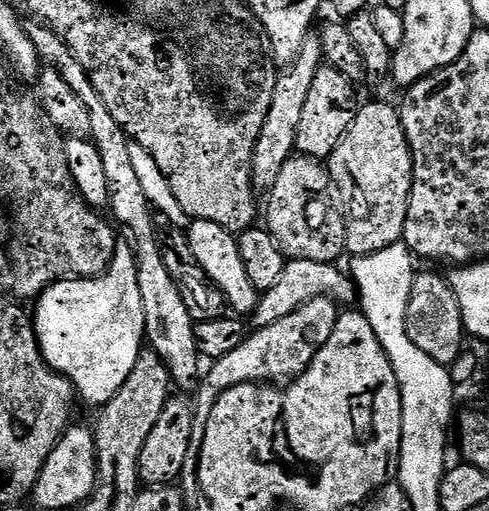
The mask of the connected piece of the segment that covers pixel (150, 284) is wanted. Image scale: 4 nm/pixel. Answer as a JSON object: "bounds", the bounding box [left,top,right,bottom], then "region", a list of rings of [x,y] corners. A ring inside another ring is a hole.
{"bounds":[25,22,201,391],"region":[[[31,22],[26,25],[25,31],[28,38],[33,42],[35,52],[44,65],[53,67],[61,78],[65,78],[69,90],[81,98],[89,113],[89,130],[91,143],[101,150],[101,162],[105,166],[105,179],[109,185],[109,212],[114,223],[125,235],[126,243],[130,244],[135,251],[135,261],[138,266],[139,287],[143,301],[143,312],[145,314],[145,335],[150,349],[157,353],[163,360],[163,364],[170,372],[172,383],[180,391],[192,391],[199,382],[201,368],[199,363],[201,357],[196,348],[195,321],[189,314],[183,298],[183,290],[178,280],[165,267],[165,252],[159,249],[159,240],[155,237],[155,220],[153,207],[145,196],[145,191],[136,177],[136,170],[132,167],[132,160],[129,159],[129,146],[131,141],[117,126],[113,114],[109,114],[105,102],[101,102],[101,94],[93,86],[85,66],[77,62],[77,58],[69,50],[69,46],[62,40],[52,28],[48,28],[42,22]]]}

